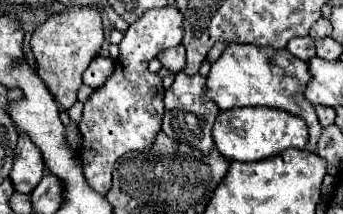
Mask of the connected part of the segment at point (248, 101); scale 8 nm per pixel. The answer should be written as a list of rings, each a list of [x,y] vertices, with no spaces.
[[[230,44],[210,68],[204,100],[216,102],[220,110],[230,110],[236,106],[268,106],[292,112],[304,118],[304,122],[308,124],[310,140],[306,150],[316,154],[316,144],[322,134],[322,126],[316,118],[314,106],[304,98],[308,78],[308,64],[300,58],[294,58],[288,50],[256,48],[252,44]]]

